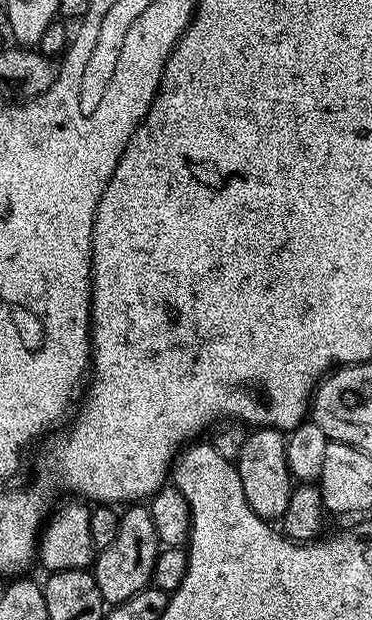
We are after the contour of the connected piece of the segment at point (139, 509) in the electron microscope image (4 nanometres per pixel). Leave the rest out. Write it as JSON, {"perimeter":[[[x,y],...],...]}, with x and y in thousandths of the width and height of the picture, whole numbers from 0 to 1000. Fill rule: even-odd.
{"perimeter":[[[341,816],[323,829],[323,855],[312,858],[312,873],[301,873],[301,879],[272,884],[247,910],[253,935],[258,944],[269,944],[269,956],[285,965],[288,974],[344,969],[344,963],[406,945],[427,887],[419,847],[409,847],[401,816]]]}

